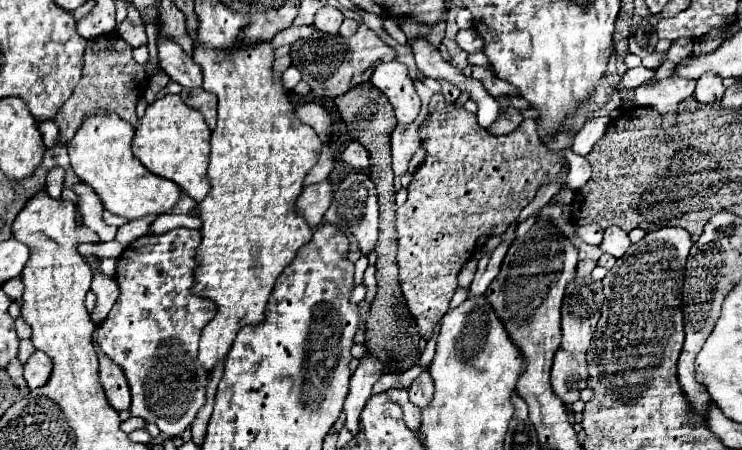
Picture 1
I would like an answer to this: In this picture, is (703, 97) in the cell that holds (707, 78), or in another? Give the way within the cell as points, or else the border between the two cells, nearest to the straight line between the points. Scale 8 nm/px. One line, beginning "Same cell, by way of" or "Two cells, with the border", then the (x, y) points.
Same cell, by way of (704, 88)

